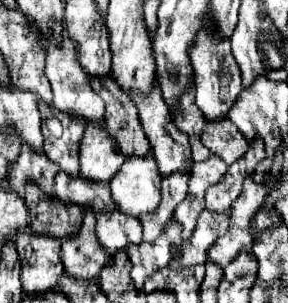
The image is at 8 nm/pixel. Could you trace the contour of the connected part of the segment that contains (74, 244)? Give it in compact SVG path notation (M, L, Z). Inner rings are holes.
M87 210L79 234L63 242L61 262L65 274L83 280L97 280L99 270L111 266L111 256L101 250L95 238L95 214L91 214L91 210Z

